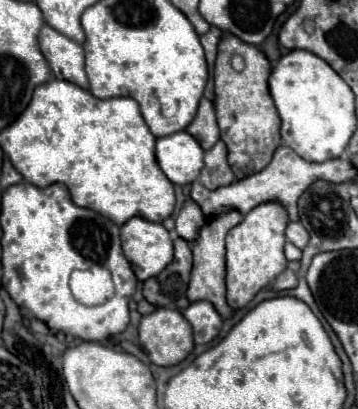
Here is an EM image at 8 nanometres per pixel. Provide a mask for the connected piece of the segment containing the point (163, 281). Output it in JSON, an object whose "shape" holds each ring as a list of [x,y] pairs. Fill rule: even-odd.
{"shape":[[[183,238],[175,240],[175,258],[157,278],[149,278],[143,286],[143,296],[153,306],[175,306],[185,296],[191,274],[191,248]]]}

